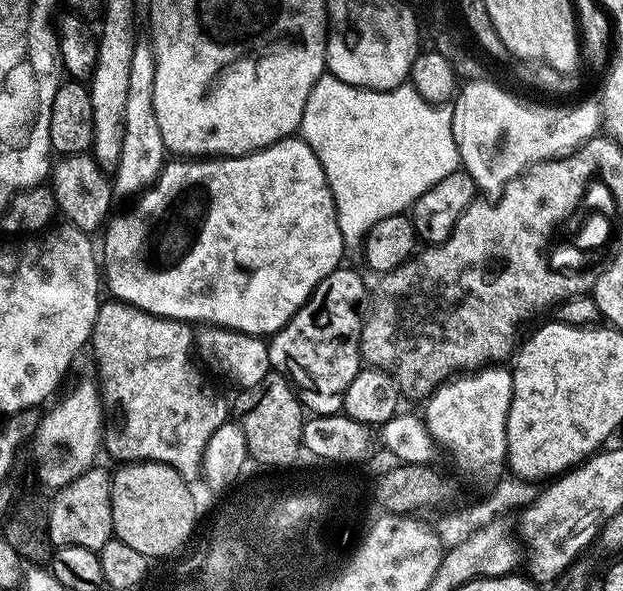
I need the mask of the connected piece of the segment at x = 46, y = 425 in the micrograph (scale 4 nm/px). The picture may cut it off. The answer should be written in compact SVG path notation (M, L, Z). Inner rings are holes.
M94 374L91 375L83 376L55 407L42 414L30 442L29 450L37 475L50 490L67 486L77 479L96 464L95 459L101 453L105 408L100 382Z

